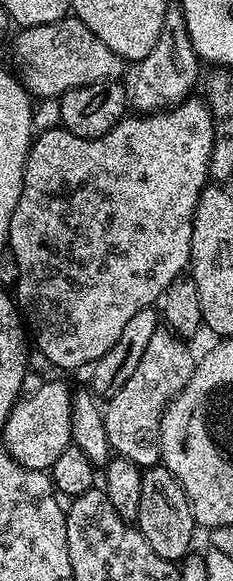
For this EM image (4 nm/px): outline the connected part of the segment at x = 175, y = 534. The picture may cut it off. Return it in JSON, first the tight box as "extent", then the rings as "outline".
{"extent":[135,463,198,563],"outline":[[[162,463],[145,468],[140,478],[142,499],[138,499],[135,524],[155,554],[160,555],[162,559],[179,563],[193,548],[192,536],[198,532],[196,520],[190,511],[190,503],[186,499],[186,491],[182,483],[178,483],[178,479],[174,479],[172,472]]]}

